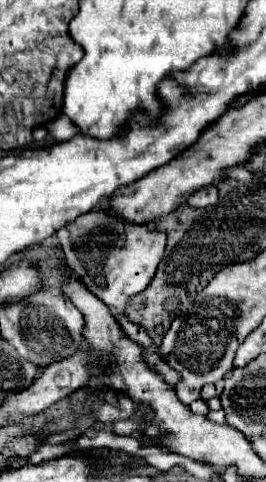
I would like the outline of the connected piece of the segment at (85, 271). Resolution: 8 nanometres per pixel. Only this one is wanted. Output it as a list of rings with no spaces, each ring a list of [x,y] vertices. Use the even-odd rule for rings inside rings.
[[[109,205],[99,207],[101,209],[89,211],[75,219],[75,223],[57,231],[57,239],[65,253],[65,261],[81,277],[81,281],[93,295],[97,295],[109,309],[115,309],[119,313],[117,321],[121,323],[125,335],[135,343],[143,345],[145,349],[155,351],[151,337],[139,325],[131,323],[123,311],[129,297],[141,293],[151,283],[157,265],[163,257],[167,235],[163,231],[149,229],[147,223],[137,225],[125,221],[123,217],[111,215],[107,209]]]

